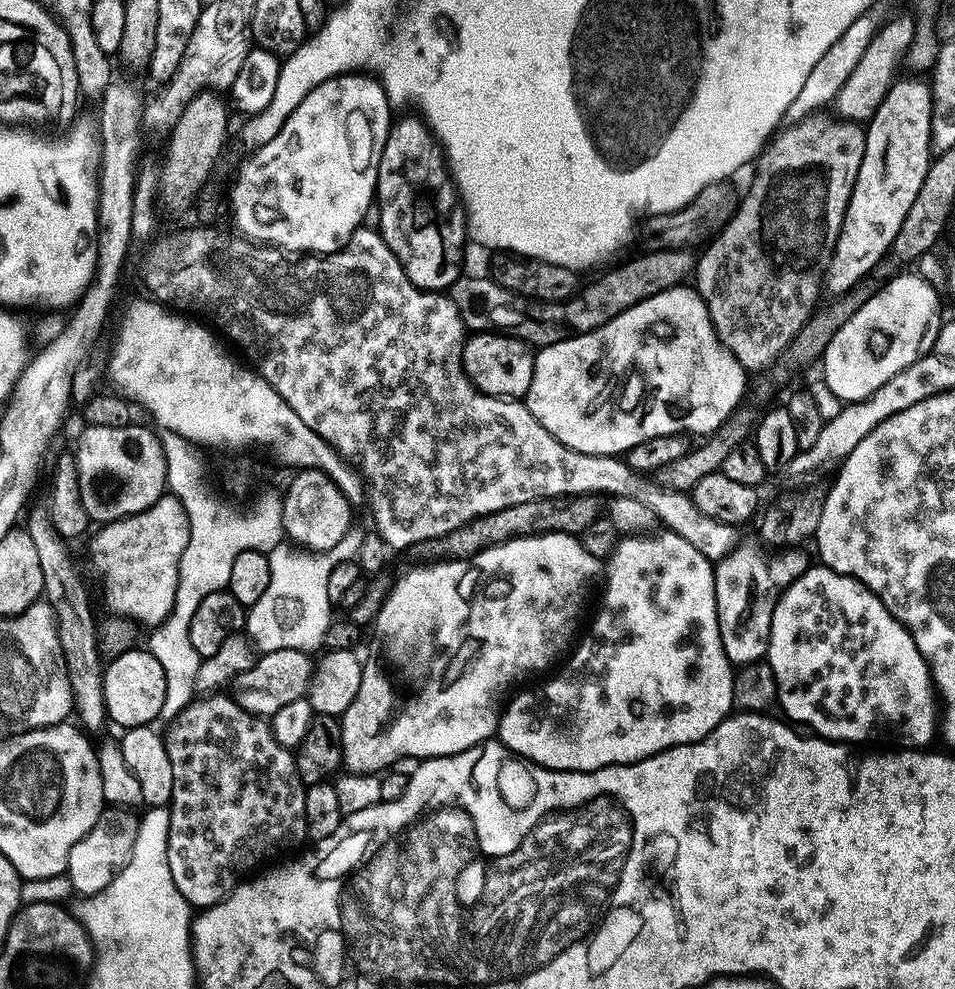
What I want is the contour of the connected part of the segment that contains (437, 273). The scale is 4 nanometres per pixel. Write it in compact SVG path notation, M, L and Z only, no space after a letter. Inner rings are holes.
M419 115L404 116L401 120L399 117L388 129L378 166L374 200L378 208L380 204L379 234L398 258L406 278L410 278L414 286L425 290L451 289L452 283L462 275L460 263L464 260L466 245L466 217L458 203L458 193L452 182L452 173L448 171L444 150L432 129Z

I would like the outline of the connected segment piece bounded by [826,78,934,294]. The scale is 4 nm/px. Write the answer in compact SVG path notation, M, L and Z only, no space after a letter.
M897 79L886 94L882 106L874 109L871 120L866 124L862 166L858 166L858 178L854 182L854 190L846 206L842 230L828 267L826 288L829 293L832 291L848 294L853 287L865 279L863 276L868 271L871 273L877 264L891 253L892 243L902 227L902 222L906 219L906 214L910 211L910 206L914 203L914 198L918 197L933 156L932 89L929 81Z

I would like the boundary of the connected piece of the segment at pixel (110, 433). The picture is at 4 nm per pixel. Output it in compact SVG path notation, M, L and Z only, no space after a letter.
M139 423L130 426L94 426L87 425L83 429L80 441L74 447L76 470L78 472L78 494L89 521L109 524L112 520L121 520L127 516L138 514L158 498L165 495L168 475L166 474L166 458L160 445L160 437L148 428L139 428Z

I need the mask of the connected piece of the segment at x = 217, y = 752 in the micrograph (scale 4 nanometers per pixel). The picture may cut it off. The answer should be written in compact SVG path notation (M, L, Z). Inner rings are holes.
M210 694L205 698L193 699L191 704L187 704L176 715L170 726L172 730L166 734L170 766L174 770L172 803L168 808L168 813L170 814L170 838L168 839L170 878L174 878L174 886L178 886L182 898L186 898L193 909L196 910L209 908L227 899L241 881L251 877L257 870L263 869L269 862L280 858L275 858L275 856L280 856L283 852L288 852L291 848L296 848L300 843L305 843L308 840L308 827L304 817L304 811L306 810L304 790L306 786L300 781L300 775L296 769L295 755L289 749L279 744L277 738L272 733L271 723L267 719L255 716L253 712L246 711L241 704L236 703L231 695L224 695L228 694Z

